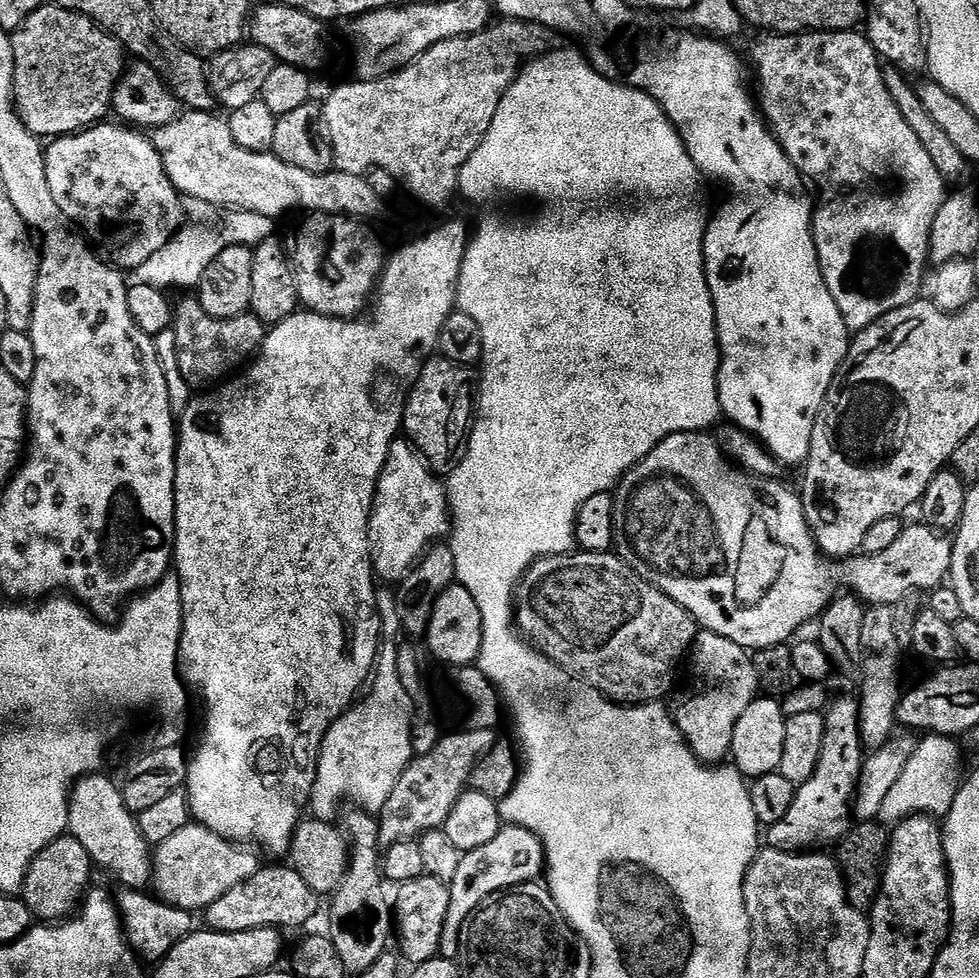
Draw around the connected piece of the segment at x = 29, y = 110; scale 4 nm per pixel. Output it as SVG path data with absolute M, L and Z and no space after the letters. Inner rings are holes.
M41 6L26 22L17 28L12 36L14 46L14 62L16 63L16 110L20 114L20 120L25 126L41 138L55 138L57 136L70 136L73 132L83 132L84 129L93 127L105 119L104 115L109 115L112 107L112 95L116 89L116 84L120 81L122 73L125 71L125 61L120 61L122 45L115 36L109 34L101 28L96 21L89 16L82 15L81 12L72 12L68 8L57 8L55 6Z

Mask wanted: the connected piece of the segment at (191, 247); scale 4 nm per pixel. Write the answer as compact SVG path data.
M198 198L185 199L182 209L186 219L177 229L172 240L166 242L166 246L162 246L162 250L158 250L158 254L154 254L154 258L142 262L142 266L135 269L134 276L139 283L165 290L173 290L172 288L195 289L200 283L202 274L206 274L206 266L210 266L210 262L214 262L214 258L218 258L218 254L222 254L222 250L226 250L230 244L259 246L271 241L273 239L272 231L275 230L277 224L277 221L270 216L254 214L253 212L225 211L225 209L214 207L210 202L202 202Z

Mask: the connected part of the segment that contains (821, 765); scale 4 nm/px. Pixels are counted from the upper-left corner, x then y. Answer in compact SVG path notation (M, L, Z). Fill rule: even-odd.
M833 699L826 709L826 738L822 738L822 758L818 758L818 770L805 784L796 789L794 803L782 822L771 825L766 832L767 847L783 852L824 850L827 844L839 845L848 833L850 817L854 812L853 800L860 772L864 768L866 749L860 739L859 699Z

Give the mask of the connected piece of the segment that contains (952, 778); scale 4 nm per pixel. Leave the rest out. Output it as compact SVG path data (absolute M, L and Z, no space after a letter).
M939 734L925 735L916 745L913 757L906 762L902 775L886 794L877 821L892 828L908 816L929 815L933 818L947 817L953 808L954 798L962 780L962 756L955 739Z

